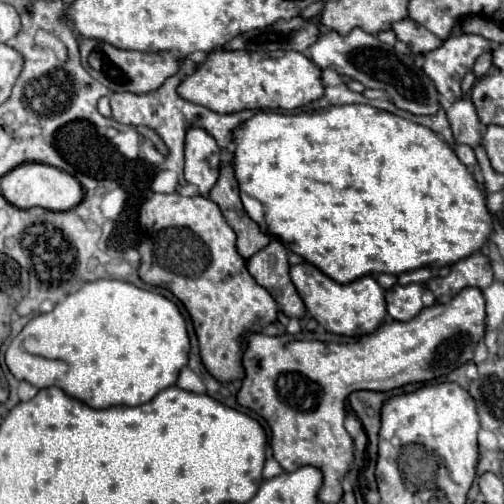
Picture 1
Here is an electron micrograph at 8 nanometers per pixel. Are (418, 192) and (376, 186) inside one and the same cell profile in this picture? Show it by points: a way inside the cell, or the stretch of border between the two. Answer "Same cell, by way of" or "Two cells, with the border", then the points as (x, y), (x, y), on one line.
Same cell, by way of (416, 200)

